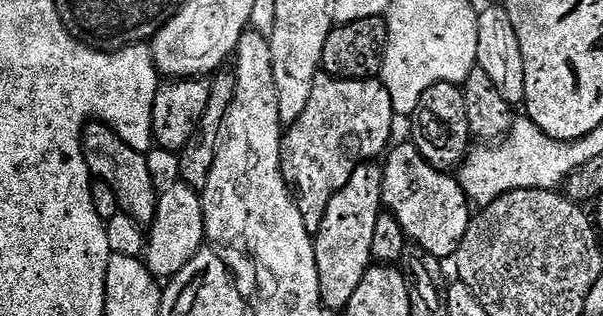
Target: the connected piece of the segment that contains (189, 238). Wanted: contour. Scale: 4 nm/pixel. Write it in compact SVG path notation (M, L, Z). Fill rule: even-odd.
M183 182L174 183L158 196L156 216L149 225L143 253L149 271L158 279L170 279L181 272L183 265L202 248L206 240L200 194Z

